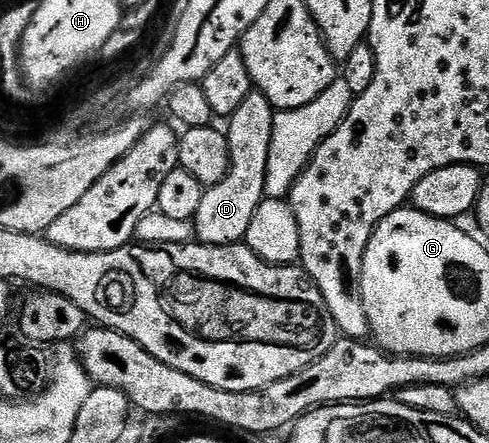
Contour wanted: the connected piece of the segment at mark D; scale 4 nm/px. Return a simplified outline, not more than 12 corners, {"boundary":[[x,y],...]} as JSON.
{"boundary":[[258,90],[224,130],[230,168],[202,192],[197,242],[242,243],[266,198],[275,109]]}

